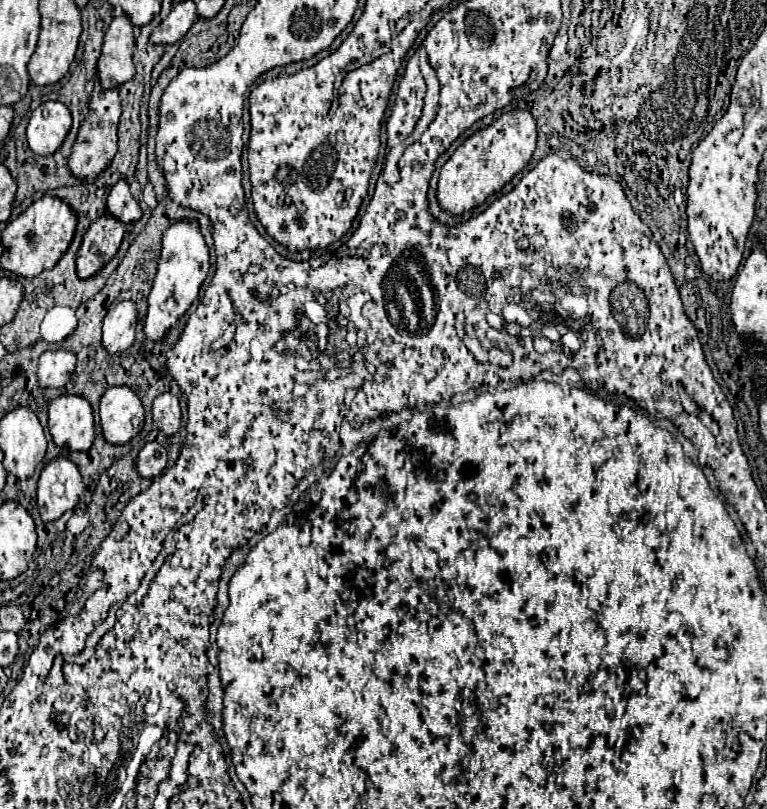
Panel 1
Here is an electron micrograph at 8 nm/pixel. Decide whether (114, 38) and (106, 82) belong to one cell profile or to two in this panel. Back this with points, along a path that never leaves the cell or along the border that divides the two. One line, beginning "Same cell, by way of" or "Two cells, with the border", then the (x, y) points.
Same cell, by way of (120, 65)

